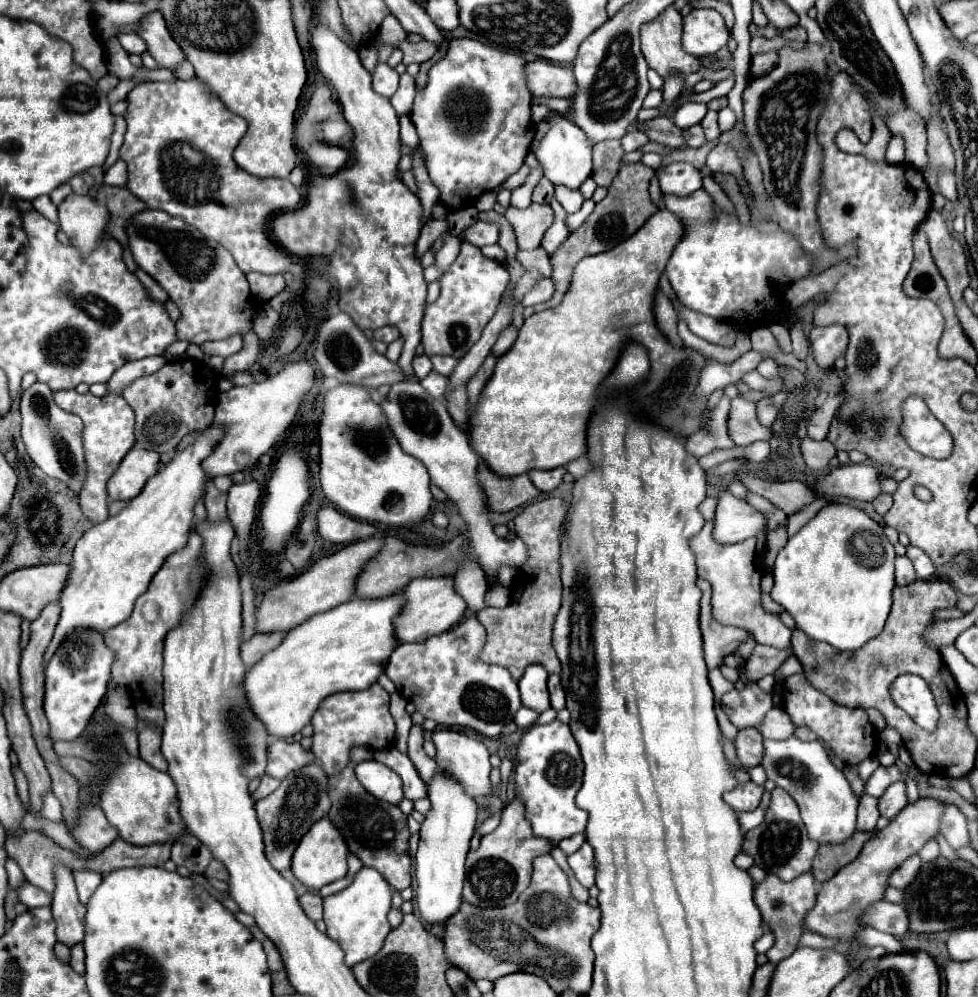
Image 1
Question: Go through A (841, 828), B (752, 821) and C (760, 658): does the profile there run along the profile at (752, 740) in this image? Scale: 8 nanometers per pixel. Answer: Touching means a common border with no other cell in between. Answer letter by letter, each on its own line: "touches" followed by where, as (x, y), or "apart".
A: touches (763, 751)
B: apart
C: apart

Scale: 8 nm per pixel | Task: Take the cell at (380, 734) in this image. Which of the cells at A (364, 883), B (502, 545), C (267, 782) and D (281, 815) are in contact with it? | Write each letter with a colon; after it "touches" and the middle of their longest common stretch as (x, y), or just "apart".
A: apart
B: apart
C: apart
D: touches (322, 768)

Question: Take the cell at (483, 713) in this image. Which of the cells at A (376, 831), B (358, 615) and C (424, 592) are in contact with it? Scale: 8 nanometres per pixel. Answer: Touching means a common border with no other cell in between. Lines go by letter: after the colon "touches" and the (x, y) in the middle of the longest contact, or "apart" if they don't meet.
A: apart
B: touches (388, 657)
C: touches (434, 634)

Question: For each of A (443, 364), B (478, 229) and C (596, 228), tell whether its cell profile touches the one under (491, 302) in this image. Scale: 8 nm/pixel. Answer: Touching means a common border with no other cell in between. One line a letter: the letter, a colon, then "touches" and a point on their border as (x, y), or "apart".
A: touches (445, 355)
B: touches (472, 243)
C: apart

